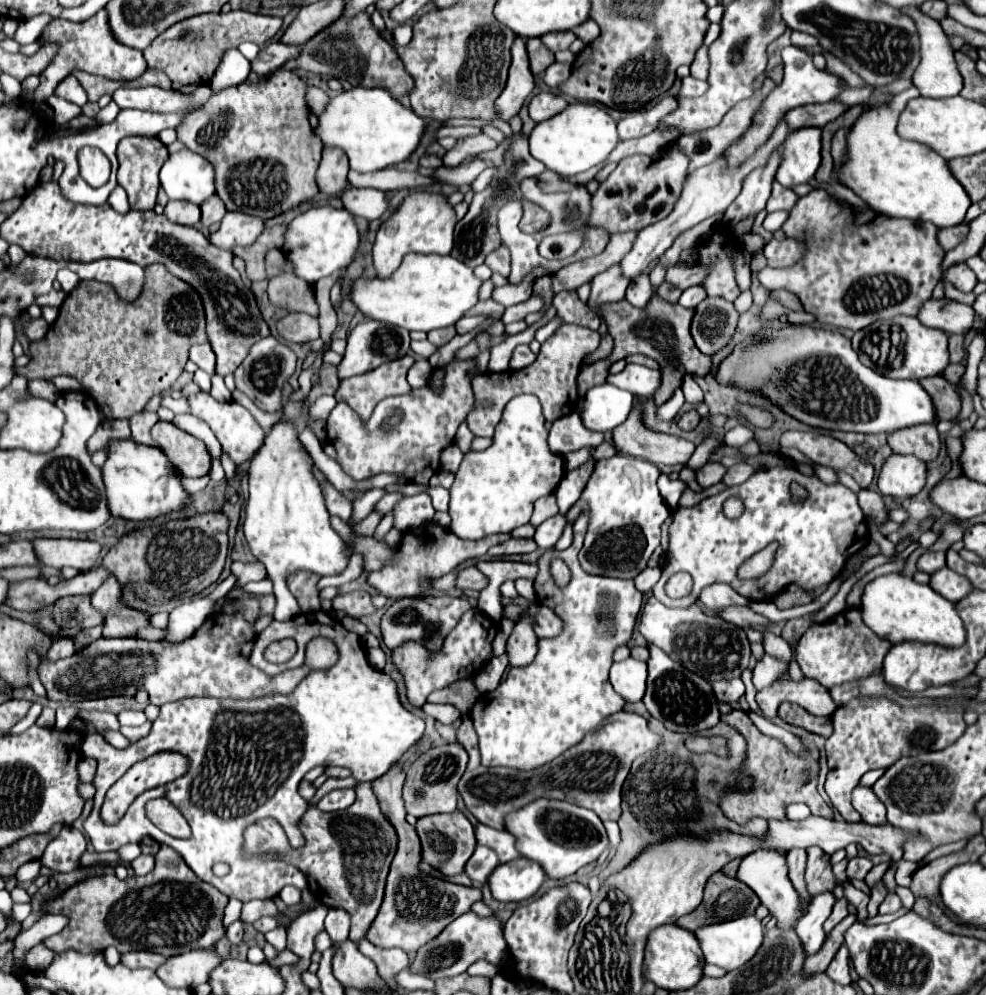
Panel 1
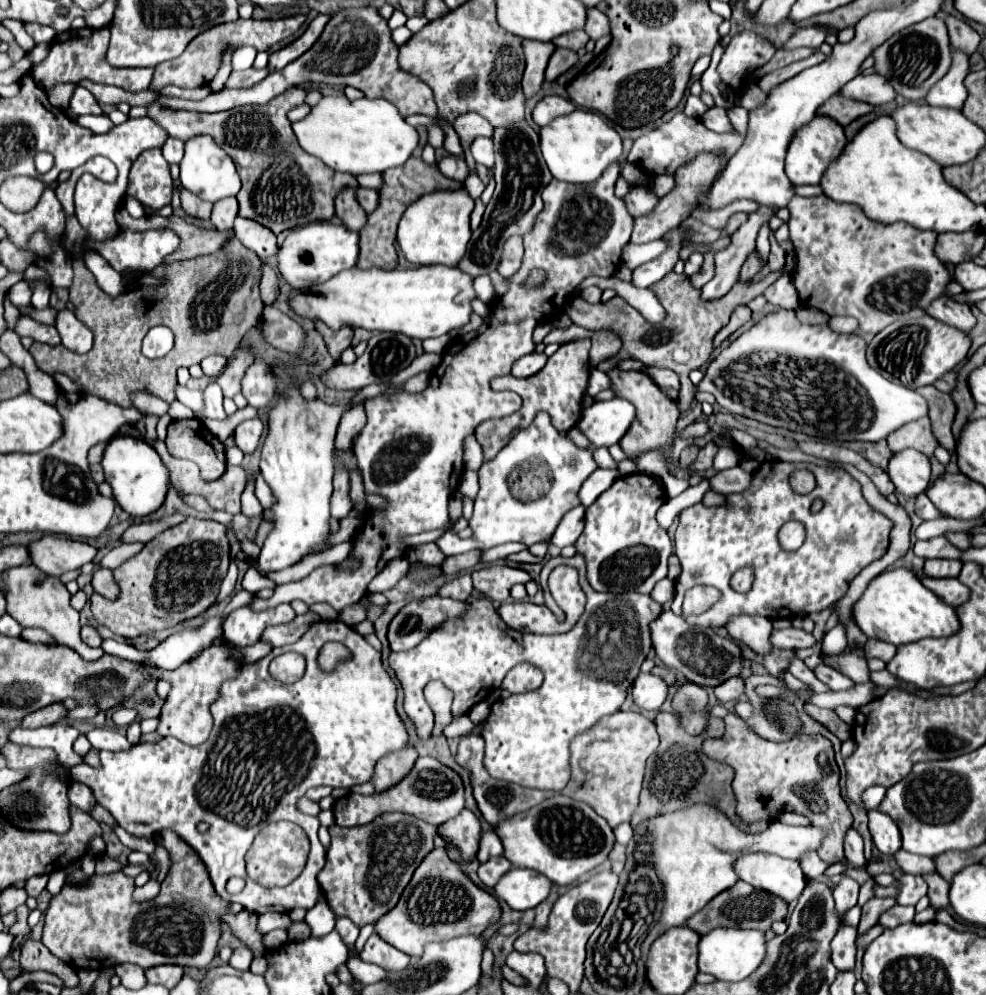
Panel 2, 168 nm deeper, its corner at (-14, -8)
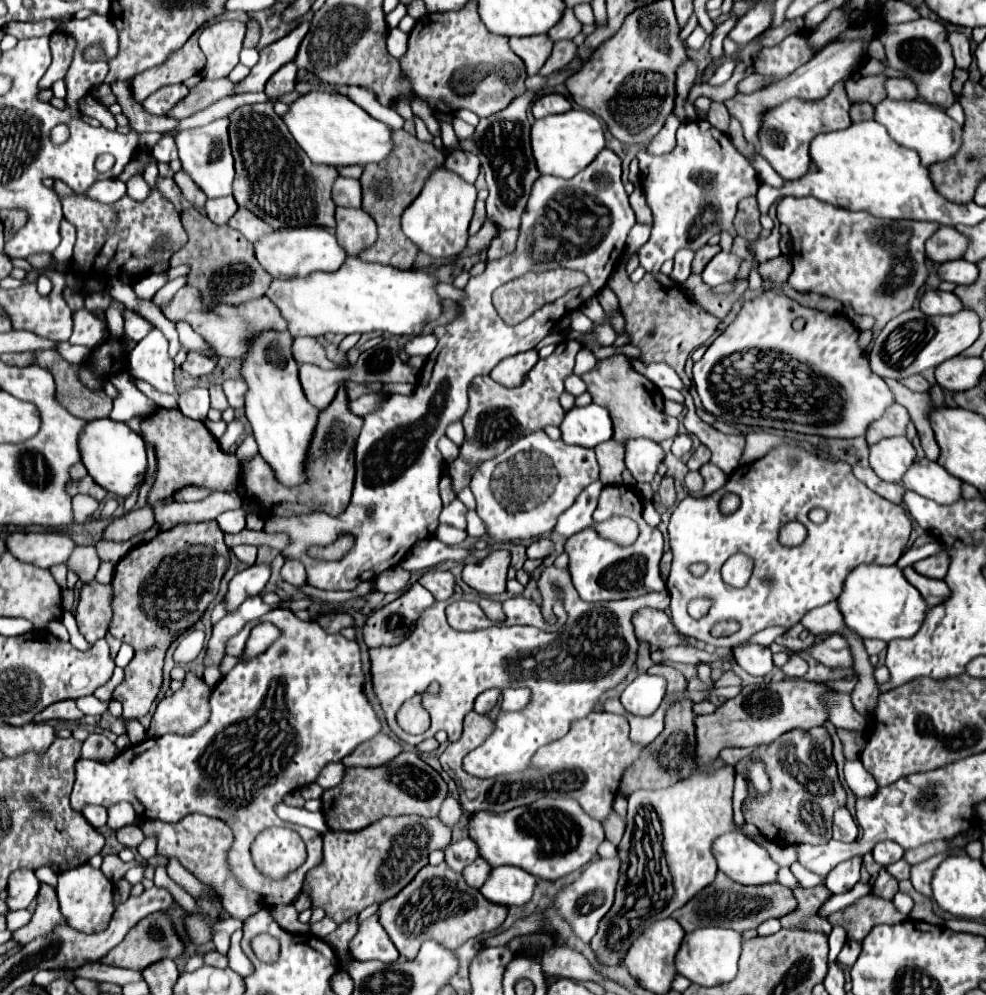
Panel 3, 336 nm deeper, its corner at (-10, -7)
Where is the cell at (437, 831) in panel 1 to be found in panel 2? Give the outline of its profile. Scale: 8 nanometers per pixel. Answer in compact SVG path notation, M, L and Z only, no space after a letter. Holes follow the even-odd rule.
M470 809L460 811L460 815L452 817L452 821L440 825L440 833L452 843L448 847L458 847L462 857L474 859L478 851L478 841L480 841L480 821Z

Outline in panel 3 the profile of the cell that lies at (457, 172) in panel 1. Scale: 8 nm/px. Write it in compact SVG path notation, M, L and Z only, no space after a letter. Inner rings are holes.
M396 130L392 136L396 138L396 150L394 150L392 158L384 160L380 164L366 166L364 174L360 178L362 210L374 218L374 222L378 226L378 240L372 246L368 246L366 250L362 250L358 254L358 258L362 258L364 262L390 264L394 268L408 270L408 268L412 268L412 262L414 262L418 250L416 250L416 246L412 246L412 242L408 242L408 238L404 238L404 234L400 230L400 216L414 202L414 198L422 192L430 174L444 164L444 154L438 148L434 148L434 144L420 142L416 136L410 136L404 130Z

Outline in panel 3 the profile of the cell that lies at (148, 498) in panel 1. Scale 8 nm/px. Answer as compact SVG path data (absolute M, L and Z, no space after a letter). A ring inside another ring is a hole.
M100 418L88 422L84 434L80 436L80 450L82 462L88 468L88 474L100 484L104 490L118 498L128 498L136 488L142 486L144 476L148 472L148 458L146 458L146 444L140 434L130 430L122 422L112 422L110 418Z

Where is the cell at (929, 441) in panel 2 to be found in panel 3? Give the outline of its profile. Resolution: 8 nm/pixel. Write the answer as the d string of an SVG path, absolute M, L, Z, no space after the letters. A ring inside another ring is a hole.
M900 404L892 406L892 410L888 410L888 414L884 414L884 418L880 418L880 422L874 422L868 428L866 440L870 444L876 444L884 438L892 438L892 436L906 436L906 426L912 422L908 410Z

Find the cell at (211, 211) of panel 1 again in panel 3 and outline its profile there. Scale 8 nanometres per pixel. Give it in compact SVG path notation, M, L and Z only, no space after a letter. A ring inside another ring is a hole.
M224 196L224 198L214 198L206 202L206 214L214 224L228 224L228 220L236 214L238 204L232 196Z

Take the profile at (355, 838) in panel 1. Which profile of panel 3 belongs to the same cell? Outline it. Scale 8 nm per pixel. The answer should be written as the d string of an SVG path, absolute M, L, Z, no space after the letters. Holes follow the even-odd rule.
M384 816L378 822L366 826L358 832L328 830L324 834L324 858L322 862L306 874L310 894L316 906L326 910L326 916L338 924L360 914L372 904L382 904L384 900L396 896L414 874L428 864L430 850L444 850L450 844L450 830L438 818L420 818L420 816Z

